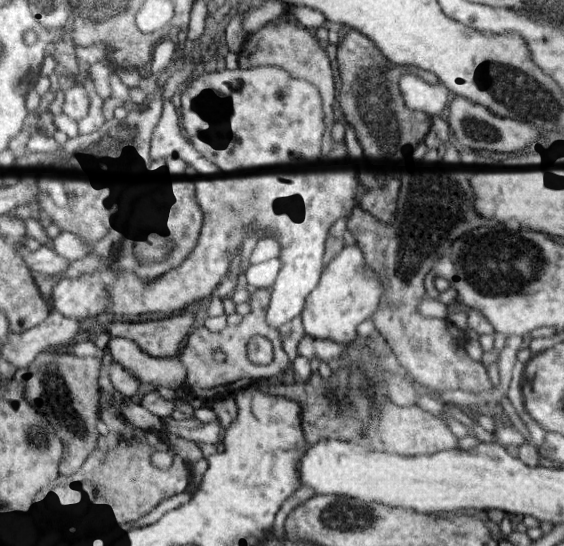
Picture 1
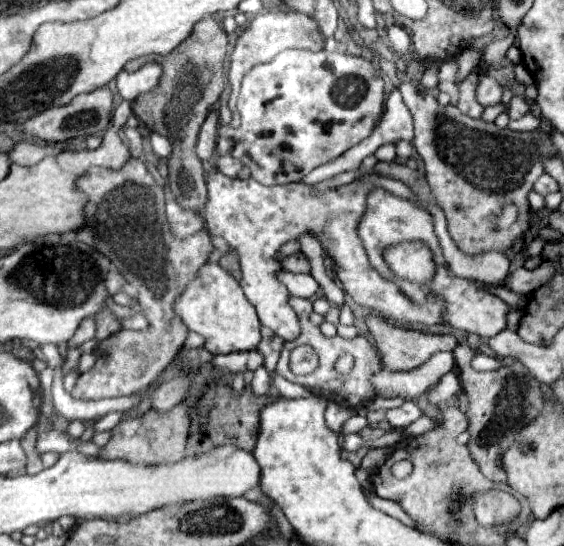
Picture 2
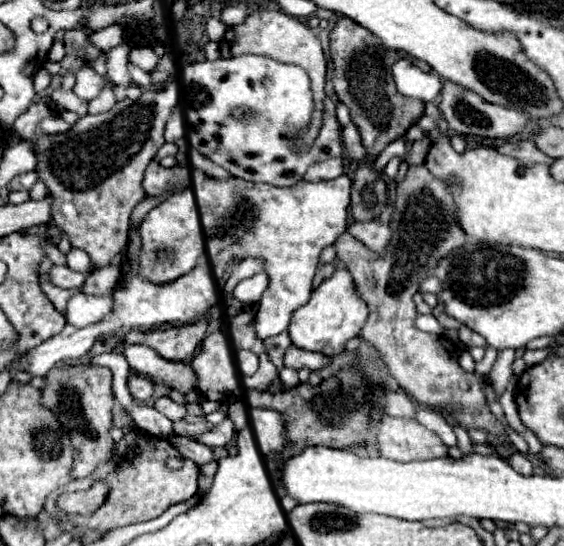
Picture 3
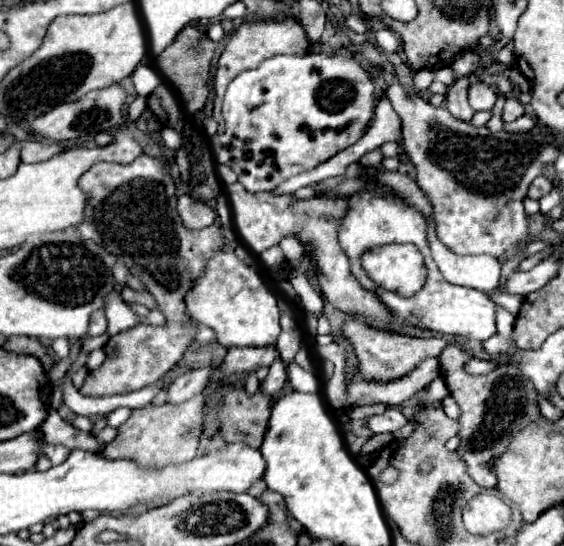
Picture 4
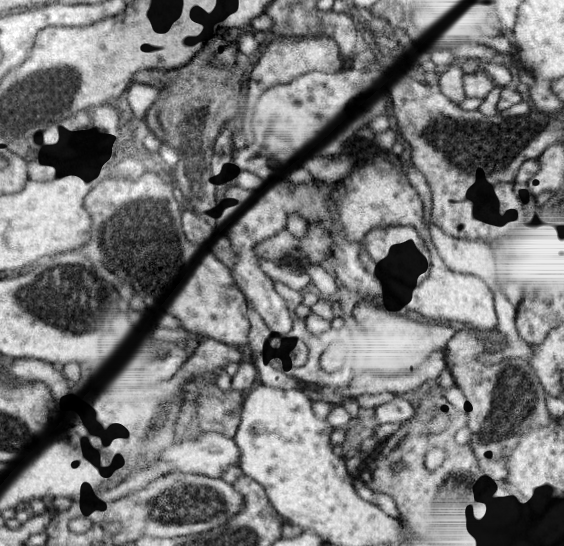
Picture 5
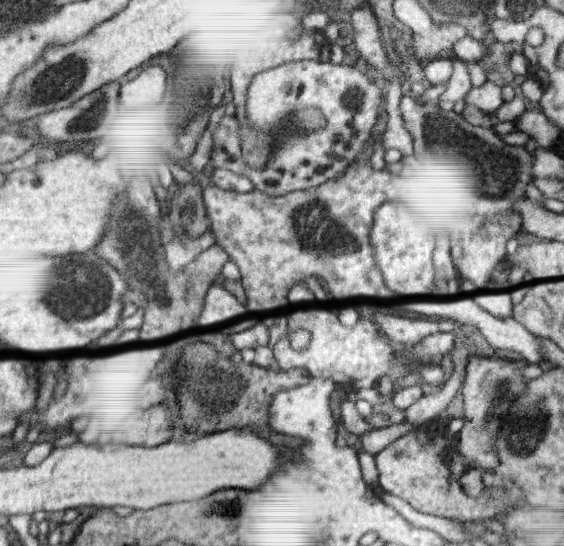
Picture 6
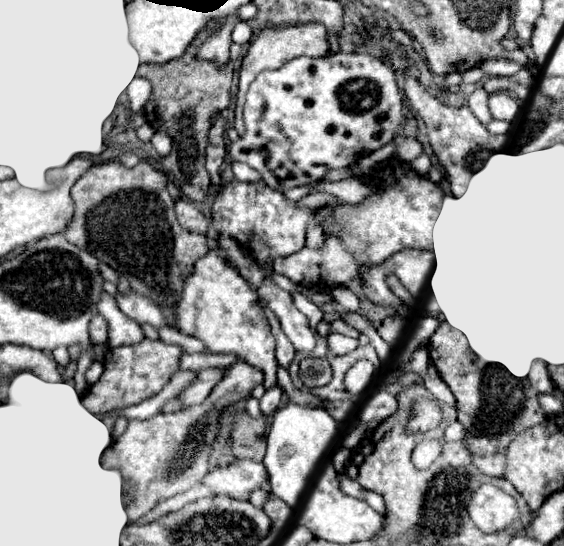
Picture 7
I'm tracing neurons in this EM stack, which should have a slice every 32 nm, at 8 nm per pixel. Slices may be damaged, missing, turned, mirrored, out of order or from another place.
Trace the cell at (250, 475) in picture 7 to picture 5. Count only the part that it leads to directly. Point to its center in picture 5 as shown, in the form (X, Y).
(208, 457)

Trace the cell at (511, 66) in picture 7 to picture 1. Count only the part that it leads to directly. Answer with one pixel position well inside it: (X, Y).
(99, 72)

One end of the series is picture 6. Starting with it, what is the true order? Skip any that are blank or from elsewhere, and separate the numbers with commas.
6, 3, 1, 2, 4, 5, 7

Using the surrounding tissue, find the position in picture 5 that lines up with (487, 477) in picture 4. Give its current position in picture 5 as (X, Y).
(495, 470)

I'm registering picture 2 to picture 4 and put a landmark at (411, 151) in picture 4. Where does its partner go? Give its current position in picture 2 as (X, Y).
(421, 147)

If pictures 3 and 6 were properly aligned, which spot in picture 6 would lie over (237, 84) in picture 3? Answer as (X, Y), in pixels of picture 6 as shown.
(312, 89)

